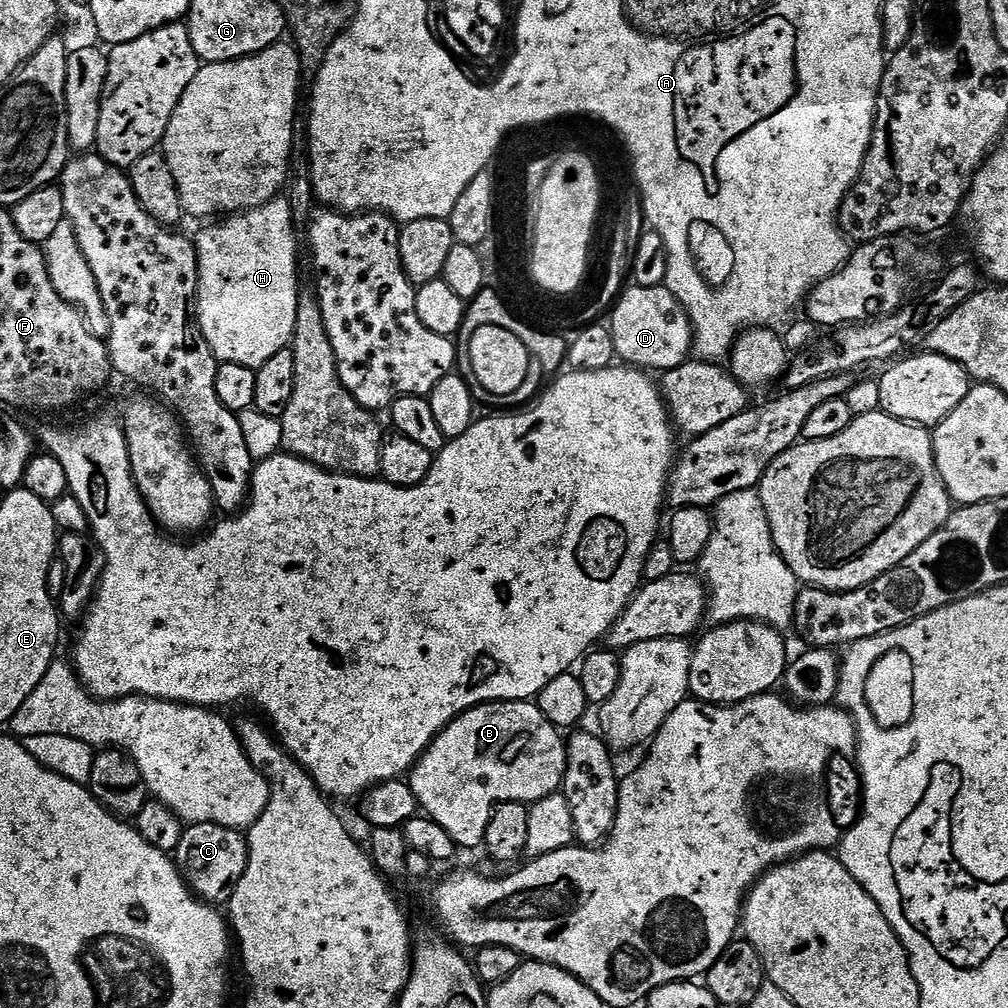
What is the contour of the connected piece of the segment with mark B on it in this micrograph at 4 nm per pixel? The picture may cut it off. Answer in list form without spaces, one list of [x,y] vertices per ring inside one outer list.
[[[502,700],[479,704],[455,716],[417,760],[406,782],[414,790],[414,798],[423,815],[438,822],[438,826],[442,826],[442,830],[446,830],[446,834],[450,834],[461,849],[479,849],[484,843],[492,809],[498,802],[518,802],[531,806],[542,798],[557,795],[561,791],[567,765],[565,737],[561,729],[555,728],[544,717],[540,707],[526,700]]]

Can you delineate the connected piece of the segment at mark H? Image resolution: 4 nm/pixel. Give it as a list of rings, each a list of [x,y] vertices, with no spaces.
[[[281,194],[249,212],[229,215],[225,224],[212,222],[209,228],[194,236],[198,264],[194,319],[220,364],[257,369],[292,343],[302,287],[296,273],[296,228],[292,225],[292,204],[286,196]]]

